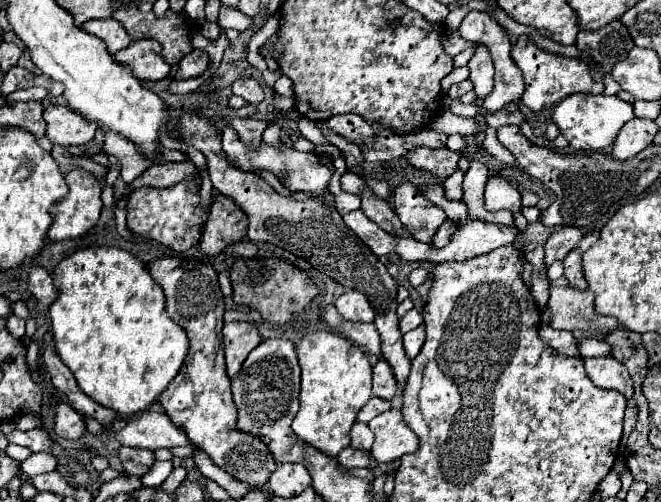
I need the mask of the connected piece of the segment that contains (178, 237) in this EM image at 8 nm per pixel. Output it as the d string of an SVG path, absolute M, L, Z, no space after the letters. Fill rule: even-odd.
M189 178L169 188L135 188L127 202L127 226L147 240L157 240L171 246L175 252L185 252L201 238L201 226L207 220L207 212L201 208L199 200L199 188L201 178Z

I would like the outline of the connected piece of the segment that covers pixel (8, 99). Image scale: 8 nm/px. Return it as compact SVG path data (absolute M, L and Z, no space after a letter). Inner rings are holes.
M27 88L21 92L13 92L9 96L3 96L3 100L5 100L5 104L13 104L17 100L43 100L45 96L47 96L45 88Z

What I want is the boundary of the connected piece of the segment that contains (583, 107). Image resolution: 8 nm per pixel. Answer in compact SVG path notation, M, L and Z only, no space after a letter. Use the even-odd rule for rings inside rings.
M573 94L559 102L553 110L553 122L557 122L561 134L567 138L569 146L583 152L597 152L607 150L615 142L619 130L625 122L633 118L633 106L619 96L605 96L605 94Z

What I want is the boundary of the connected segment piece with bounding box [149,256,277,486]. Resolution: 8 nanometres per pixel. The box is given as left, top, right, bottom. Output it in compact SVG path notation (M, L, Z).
M165 256L153 260L149 272L165 292L167 312L187 332L191 344L179 374L159 396L159 404L163 406L171 422L187 434L189 442L201 448L213 460L215 466L219 466L239 482L263 486L277 468L277 464L269 448L259 438L243 434L235 428L237 410L231 398L229 376L225 372L221 338L225 298L219 288L217 270L209 262Z

